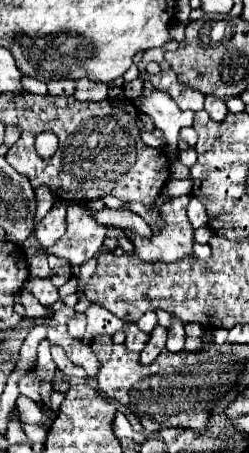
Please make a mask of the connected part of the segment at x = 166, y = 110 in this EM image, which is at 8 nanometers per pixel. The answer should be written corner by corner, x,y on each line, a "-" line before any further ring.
152,90
144,98
140,96
138,106
140,106
140,112
148,114
152,118
152,122
156,124
156,128
164,132
167,140
165,149
170,151
169,158
171,160
179,159
179,154
175,152
178,148
178,132
180,132
180,128
192,126
194,112
180,110
176,106
176,102
166,98
166,92
160,92
160,90

